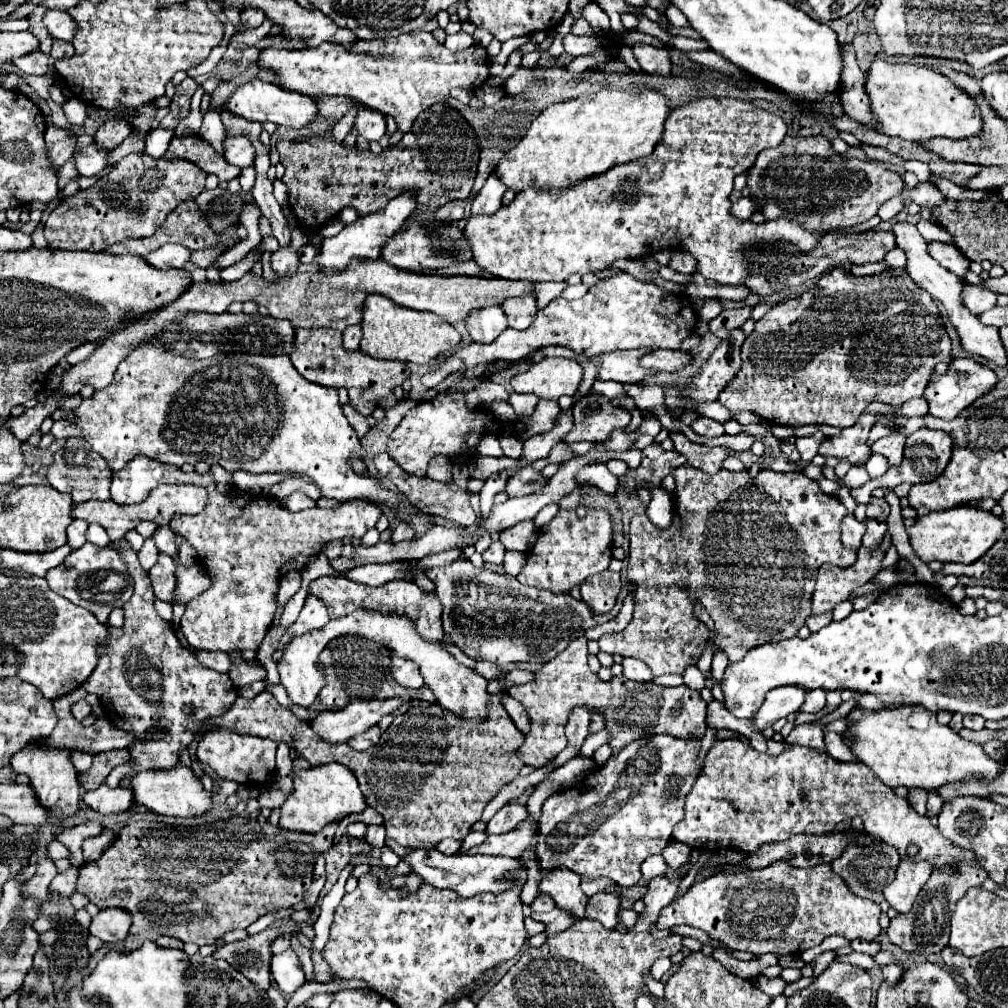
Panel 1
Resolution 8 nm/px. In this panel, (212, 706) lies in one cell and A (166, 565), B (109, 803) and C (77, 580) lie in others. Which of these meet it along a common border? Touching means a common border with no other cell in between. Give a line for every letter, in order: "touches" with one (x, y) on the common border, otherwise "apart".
A: touches (151, 583)
B: touches (125, 788)
C: touches (127, 572)

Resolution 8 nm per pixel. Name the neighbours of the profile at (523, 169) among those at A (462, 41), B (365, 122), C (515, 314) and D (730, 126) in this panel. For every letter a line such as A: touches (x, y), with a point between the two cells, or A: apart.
A: apart
B: apart
C: apart
D: touches (604, 172)

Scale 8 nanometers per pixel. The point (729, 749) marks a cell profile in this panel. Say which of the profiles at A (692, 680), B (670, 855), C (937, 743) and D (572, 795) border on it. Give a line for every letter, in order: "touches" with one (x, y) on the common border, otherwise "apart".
A: apart
B: touches (682, 843)
C: touches (876, 774)
D: touches (684, 804)

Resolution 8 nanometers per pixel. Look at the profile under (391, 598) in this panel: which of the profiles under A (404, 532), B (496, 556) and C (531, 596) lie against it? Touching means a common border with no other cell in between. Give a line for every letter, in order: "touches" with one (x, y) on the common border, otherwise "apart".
A: apart
B: apart
C: touches (442, 611)

